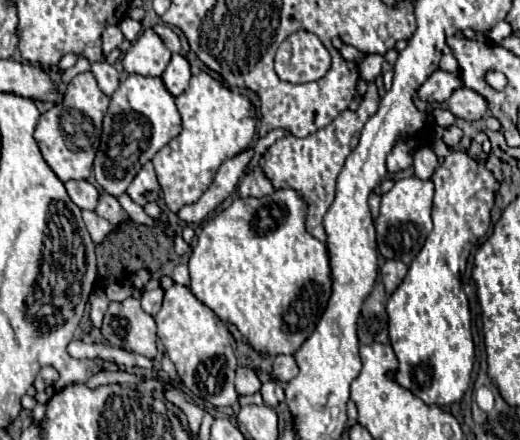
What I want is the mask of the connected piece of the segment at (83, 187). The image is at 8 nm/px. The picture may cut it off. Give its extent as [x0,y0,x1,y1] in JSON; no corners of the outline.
[66,179,98,211]

